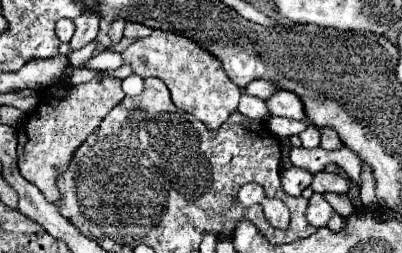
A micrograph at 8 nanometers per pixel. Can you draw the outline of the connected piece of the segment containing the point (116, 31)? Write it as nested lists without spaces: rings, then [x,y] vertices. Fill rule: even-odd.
[[[118,19],[113,22],[109,32],[109,38],[111,40],[110,46],[118,43],[122,39],[125,25],[126,21],[122,19]]]

